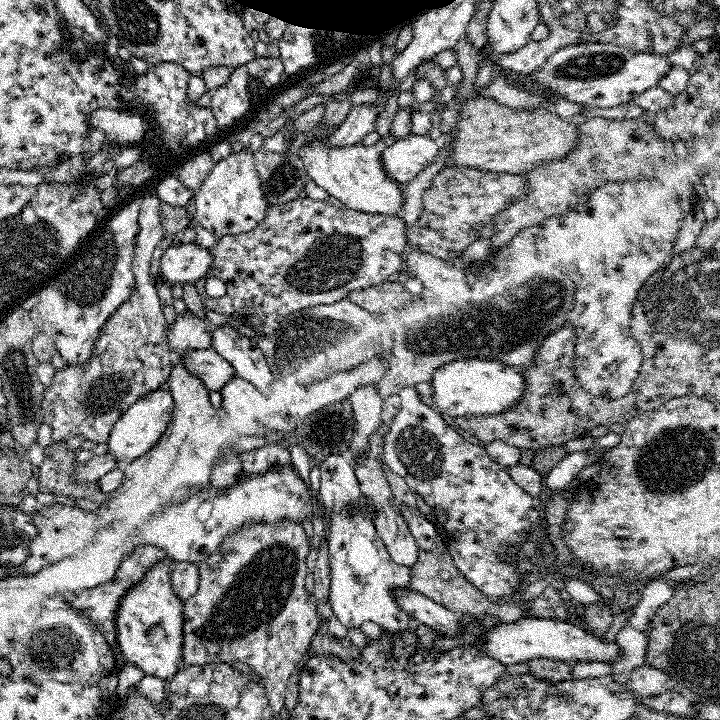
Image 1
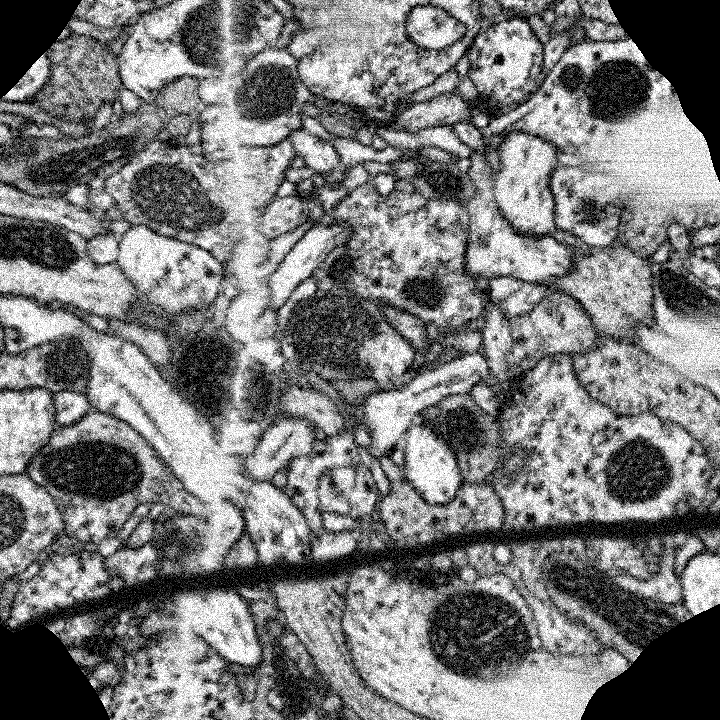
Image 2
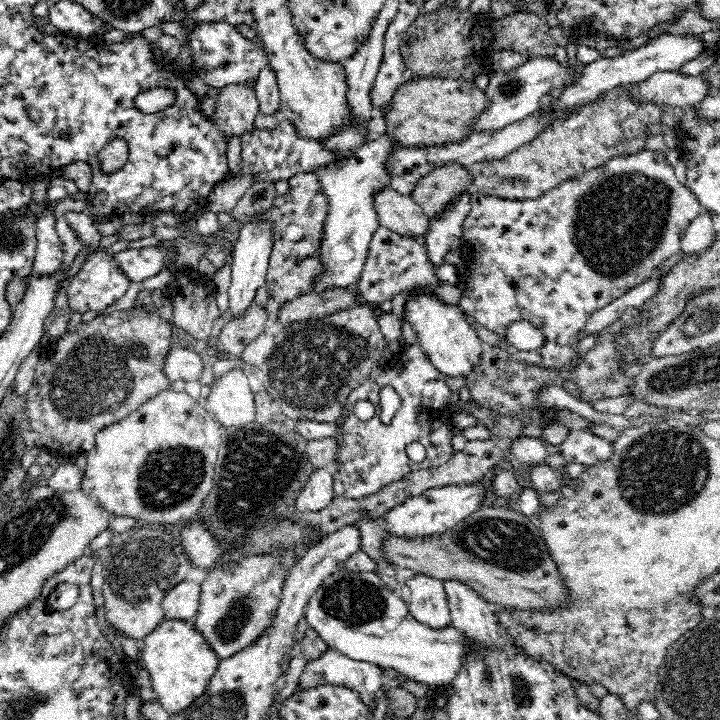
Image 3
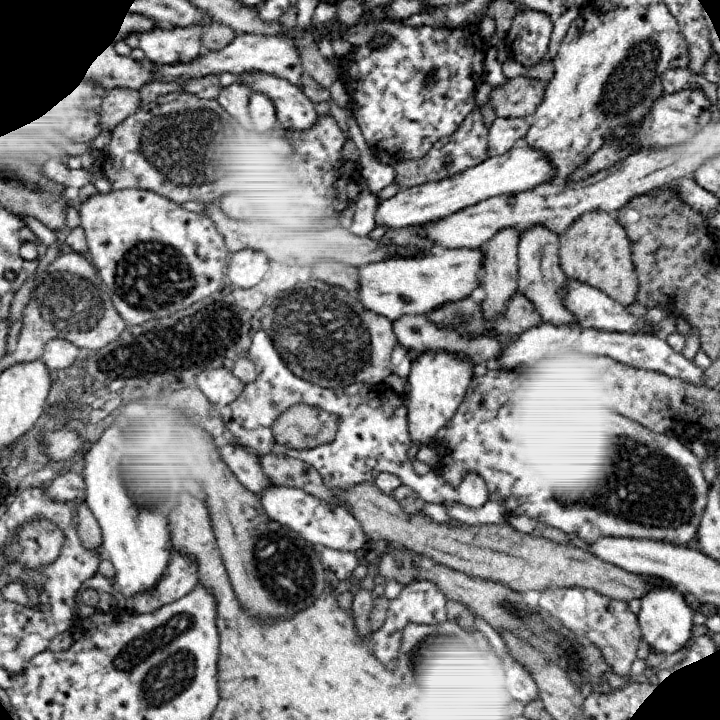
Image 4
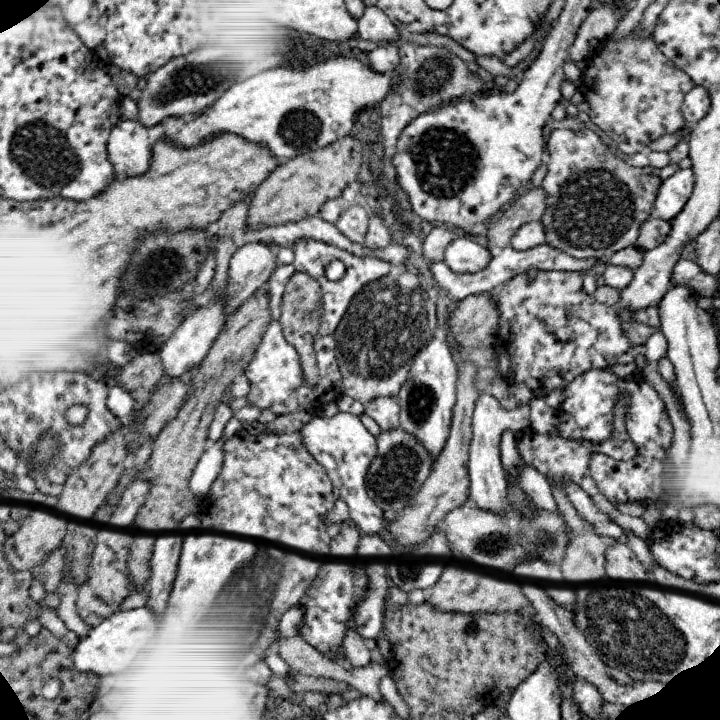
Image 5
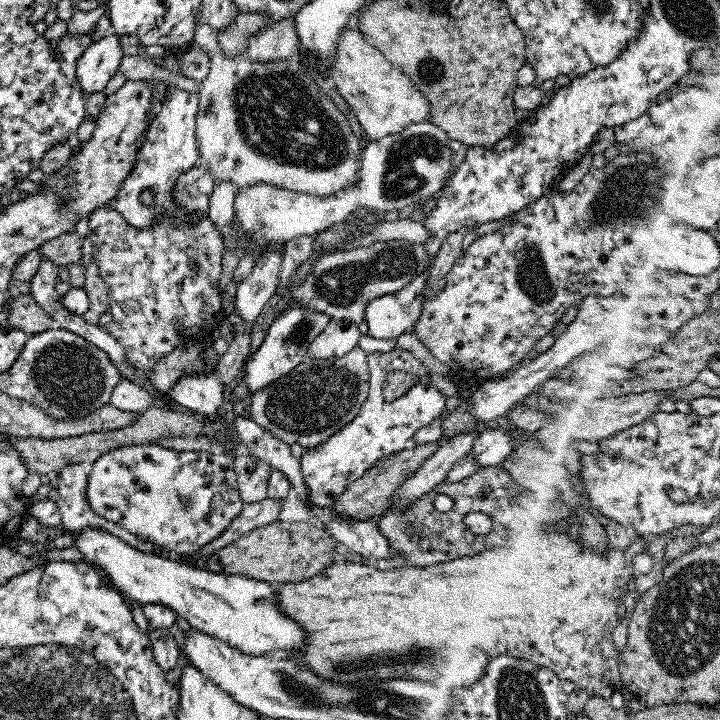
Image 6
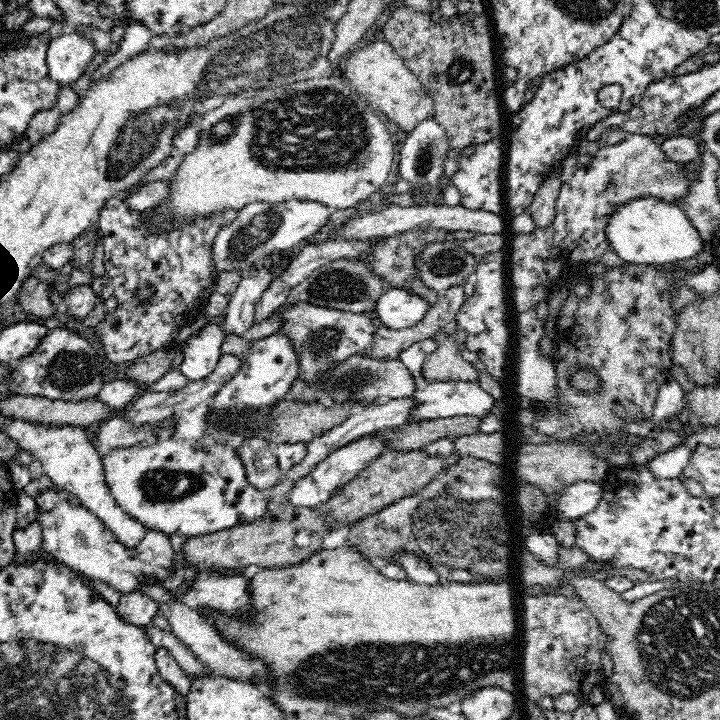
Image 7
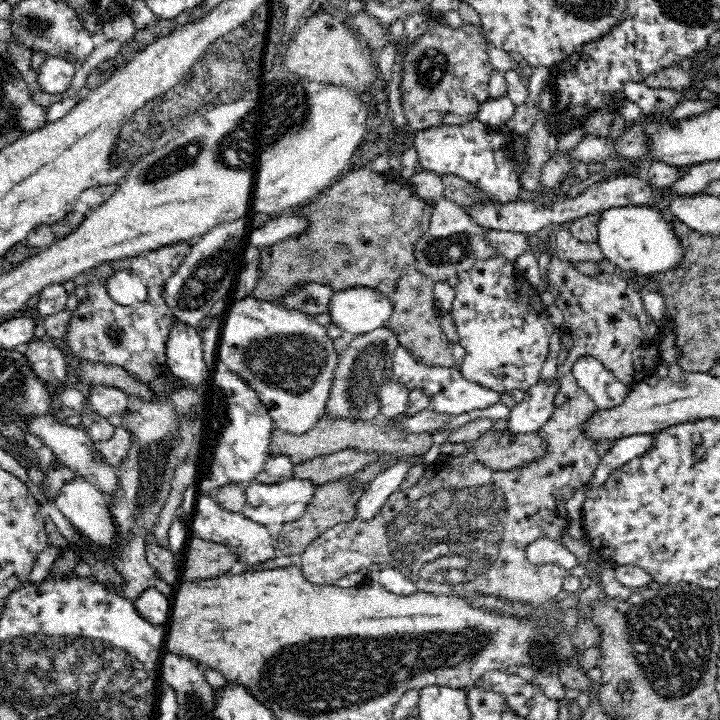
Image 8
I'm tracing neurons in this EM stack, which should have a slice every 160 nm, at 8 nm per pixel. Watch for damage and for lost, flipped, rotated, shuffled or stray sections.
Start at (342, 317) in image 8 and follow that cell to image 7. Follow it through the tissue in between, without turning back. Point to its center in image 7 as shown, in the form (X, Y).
(398, 308)

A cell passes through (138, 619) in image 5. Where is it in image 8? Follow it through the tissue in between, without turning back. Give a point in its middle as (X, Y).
(638, 241)

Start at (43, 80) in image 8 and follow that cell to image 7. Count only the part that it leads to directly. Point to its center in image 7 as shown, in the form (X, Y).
(68, 56)

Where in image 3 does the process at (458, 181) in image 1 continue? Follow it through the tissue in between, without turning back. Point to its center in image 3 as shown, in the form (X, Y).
(432, 194)

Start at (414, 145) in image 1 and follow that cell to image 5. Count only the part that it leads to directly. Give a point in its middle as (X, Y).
(425, 402)

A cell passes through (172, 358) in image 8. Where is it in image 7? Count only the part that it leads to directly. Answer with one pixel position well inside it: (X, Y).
(201, 353)

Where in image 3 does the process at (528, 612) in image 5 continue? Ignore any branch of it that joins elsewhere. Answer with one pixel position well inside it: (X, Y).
(424, 113)

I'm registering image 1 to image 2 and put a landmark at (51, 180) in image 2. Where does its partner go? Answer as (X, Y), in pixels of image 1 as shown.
(2, 484)

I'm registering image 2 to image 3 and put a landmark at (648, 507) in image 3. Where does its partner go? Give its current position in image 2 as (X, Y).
(437, 643)

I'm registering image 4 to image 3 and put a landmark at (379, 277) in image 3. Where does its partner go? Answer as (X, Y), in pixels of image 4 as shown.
(432, 334)

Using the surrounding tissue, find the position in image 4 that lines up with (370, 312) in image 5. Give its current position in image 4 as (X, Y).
(303, 355)

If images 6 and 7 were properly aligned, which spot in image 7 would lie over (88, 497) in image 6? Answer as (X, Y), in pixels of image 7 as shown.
(80, 487)

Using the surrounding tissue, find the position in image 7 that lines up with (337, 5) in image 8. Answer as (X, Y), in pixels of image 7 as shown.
(383, 19)

